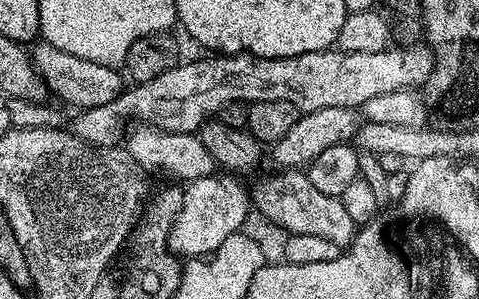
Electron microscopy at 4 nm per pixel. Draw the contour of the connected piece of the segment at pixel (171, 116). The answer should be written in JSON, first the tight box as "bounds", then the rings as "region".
{"bounds":[72,44,434,146],"region":[[[398,44],[398,47],[396,46],[380,52],[348,52],[346,54],[343,50],[331,48],[283,58],[258,58],[255,54],[240,53],[202,56],[206,58],[200,59],[199,62],[182,60],[178,65],[168,68],[168,72],[160,72],[156,80],[131,85],[131,90],[130,87],[123,89],[115,102],[100,104],[100,108],[88,108],[75,113],[72,133],[75,137],[93,146],[118,146],[121,143],[122,133],[124,133],[123,138],[127,133],[126,122],[135,118],[138,124],[154,126],[157,130],[164,132],[193,134],[203,129],[207,119],[217,115],[219,110],[223,110],[225,106],[233,102],[253,104],[284,100],[300,112],[320,108],[348,108],[349,110],[361,108],[365,102],[372,100],[372,96],[384,96],[384,92],[421,87],[433,72],[434,54],[429,46],[425,44]]]}

